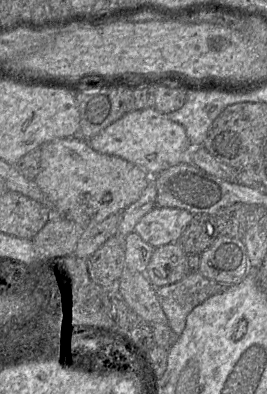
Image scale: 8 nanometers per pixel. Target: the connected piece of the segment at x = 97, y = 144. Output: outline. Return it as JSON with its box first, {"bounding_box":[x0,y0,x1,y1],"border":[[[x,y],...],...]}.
{"bounding_box":[88,107,192,176],"border":[[[154,107],[126,113],[88,140],[88,143],[95,151],[129,161],[144,169],[150,176],[156,176],[187,159],[192,149],[185,128]]]}

